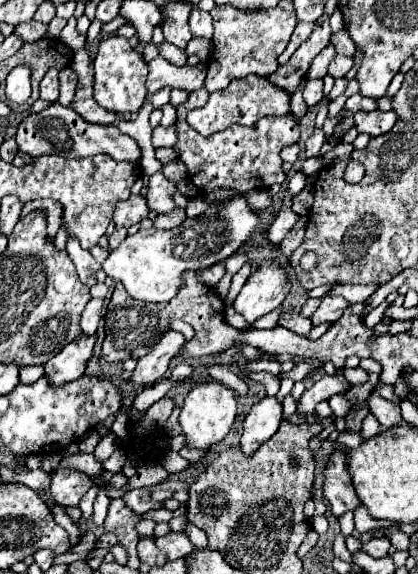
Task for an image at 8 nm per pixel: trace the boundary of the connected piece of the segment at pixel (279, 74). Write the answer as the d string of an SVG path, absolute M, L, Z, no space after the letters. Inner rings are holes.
M328 21L322 27L316 27L312 31L312 35L296 49L296 53L290 57L290 61L286 65L280 65L272 73L270 81L276 83L276 85L280 85L282 89L294 93L296 87L298 87L298 83L300 83L300 79L302 79L302 75L308 71L312 59L328 45L330 35L332 35L332 31L330 31Z

